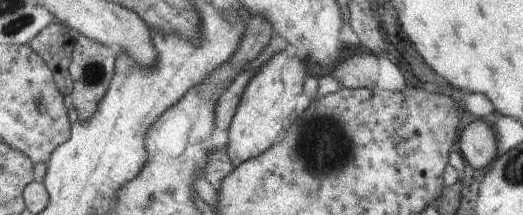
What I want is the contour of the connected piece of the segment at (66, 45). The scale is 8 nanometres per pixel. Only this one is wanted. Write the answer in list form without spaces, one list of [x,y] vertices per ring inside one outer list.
[[[56,21],[30,44],[51,67],[56,75],[56,83],[65,96],[74,93],[74,80],[70,68],[77,43],[68,30],[67,25]]]

